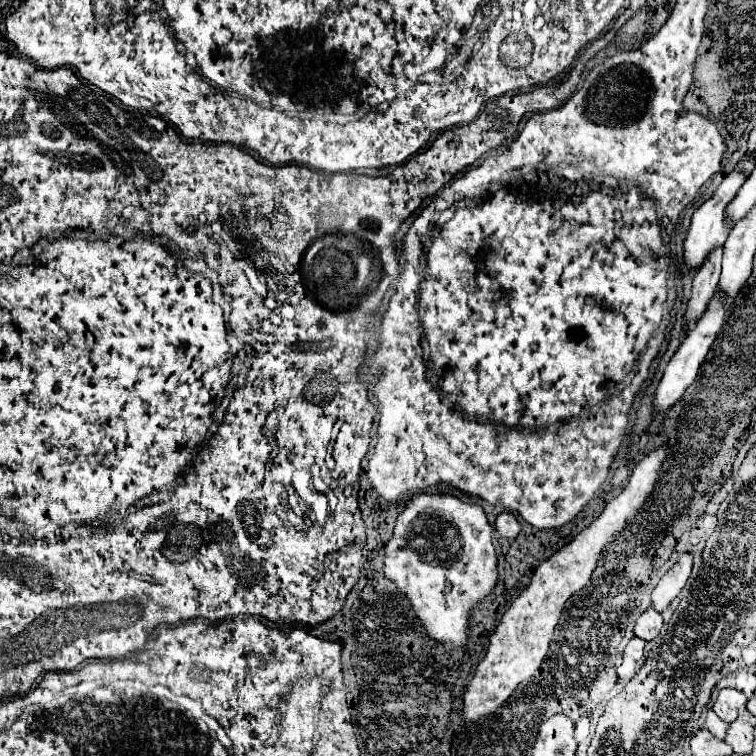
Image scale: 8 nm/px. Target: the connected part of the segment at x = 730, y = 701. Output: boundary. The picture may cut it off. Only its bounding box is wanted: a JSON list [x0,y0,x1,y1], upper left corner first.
[713,689,747,723]

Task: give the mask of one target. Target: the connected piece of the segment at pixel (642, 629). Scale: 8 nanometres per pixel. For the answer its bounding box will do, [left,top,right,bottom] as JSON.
[635,609,663,641]

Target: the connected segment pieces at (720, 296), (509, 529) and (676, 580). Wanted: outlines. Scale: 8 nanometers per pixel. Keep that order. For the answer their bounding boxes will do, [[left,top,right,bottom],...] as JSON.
[[655,291,725,415],[495,513,521,539],[651,551,693,611]]

